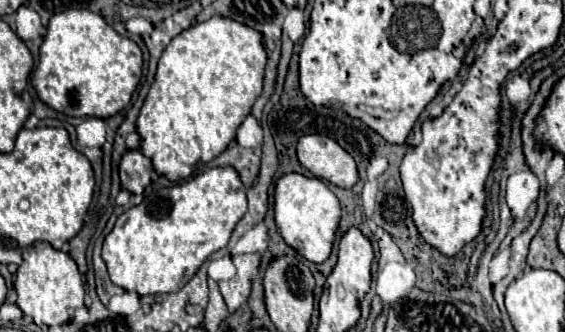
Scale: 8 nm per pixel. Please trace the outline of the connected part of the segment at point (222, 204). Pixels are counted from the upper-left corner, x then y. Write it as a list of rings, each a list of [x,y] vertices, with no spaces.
[[[210,168],[210,170],[200,172],[200,174],[184,180],[184,182],[178,182],[178,184],[174,184],[174,186],[170,186],[170,188],[154,190],[154,194],[152,194],[152,196],[146,196],[138,206],[132,206],[132,208],[126,210],[124,214],[120,214],[118,220],[116,220],[116,224],[114,224],[114,228],[112,228],[112,232],[104,238],[104,244],[102,244],[102,260],[106,262],[108,276],[110,276],[112,284],[124,288],[126,292],[134,292],[134,294],[138,294],[138,296],[178,292],[178,290],[198,272],[198,268],[202,266],[202,262],[204,262],[212,252],[216,252],[216,250],[220,250],[220,248],[224,248],[224,246],[228,244],[230,234],[232,234],[234,226],[238,224],[238,220],[244,216],[244,212],[246,212],[246,188],[242,186],[242,182],[240,182],[240,178],[238,178],[238,174],[236,174],[234,168]]]

